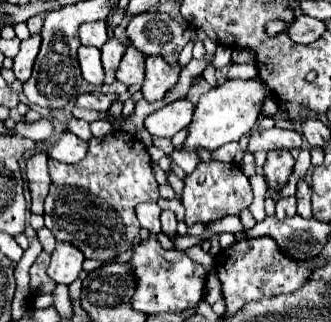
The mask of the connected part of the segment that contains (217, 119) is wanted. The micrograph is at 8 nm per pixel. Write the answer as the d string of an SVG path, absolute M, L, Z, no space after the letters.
M227 78L223 84L211 88L207 94L203 94L197 102L193 120L189 124L189 136L185 140L185 150L195 152L197 148L205 150L217 150L219 146L227 142L237 142L241 136L249 134L255 128L255 122L259 122L263 100L271 94L265 82L261 78L251 80L239 80L239 78Z

